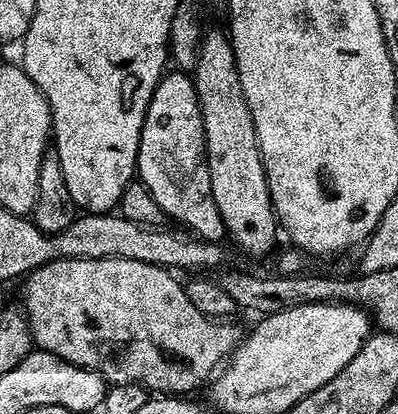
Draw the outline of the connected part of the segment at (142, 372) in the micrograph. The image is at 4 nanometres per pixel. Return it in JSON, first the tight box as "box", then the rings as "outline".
{"box":[22,258,242,396],"outline":[[[55,258],[53,262],[47,262],[44,266],[39,266],[32,271],[23,283],[25,286],[22,309],[28,315],[28,323],[32,329],[32,341],[39,349],[50,352],[70,364],[98,368],[105,379],[112,381],[113,378],[113,383],[139,383],[148,392],[163,392],[168,396],[187,395],[189,393],[187,390],[194,389],[199,384],[200,378],[206,377],[208,373],[211,375],[221,365],[222,360],[231,355],[241,341],[242,334],[241,331],[238,332],[234,327],[228,326],[232,324],[227,321],[213,320],[202,316],[202,312],[198,312],[198,308],[194,308],[194,304],[190,304],[187,289],[182,285],[182,282],[180,286],[180,282],[175,276],[177,277],[171,269],[129,258]]]}

